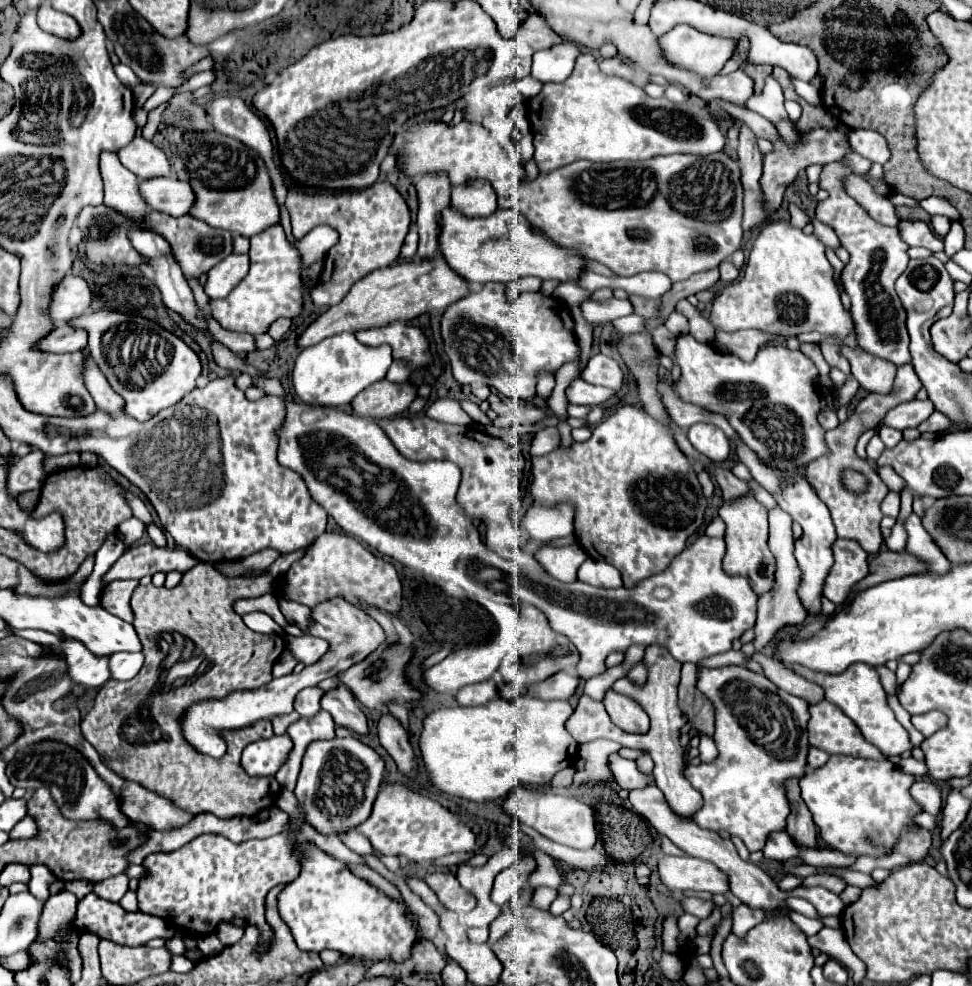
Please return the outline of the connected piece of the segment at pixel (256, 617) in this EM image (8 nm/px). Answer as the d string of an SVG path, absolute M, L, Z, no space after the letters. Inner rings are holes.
M249 613L249 615L243 615L243 621L245 621L251 629L255 629L255 631L271 633L271 635L275 635L275 633L283 635L283 629L281 629L269 615L265 615L265 613Z

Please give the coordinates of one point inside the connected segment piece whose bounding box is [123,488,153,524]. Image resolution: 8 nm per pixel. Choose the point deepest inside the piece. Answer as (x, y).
(139, 509)

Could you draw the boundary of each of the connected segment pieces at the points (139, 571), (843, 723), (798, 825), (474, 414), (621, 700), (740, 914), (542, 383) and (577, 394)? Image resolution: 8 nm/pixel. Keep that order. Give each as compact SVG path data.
M133 545L133 549L127 549L121 559L109 569L109 573L103 577L105 581L113 579L141 579L145 575L155 575L157 571L187 571L197 563L187 551L175 551L175 549L159 549L157 545Z
M821 701L817 705L809 705L809 743L813 747L825 749L829 755L851 755L851 757L885 757L877 747L869 745L861 731L845 713L829 705L829 701Z
M789 779L787 783L787 797L791 803L791 815L787 817L787 833L793 837L793 841L801 847L817 847L817 827L813 823L813 817L805 805L805 801L799 795L799 783L797 779Z
M461 401L459 403L461 405L461 409L473 419L473 421L477 421L477 423L481 423L481 425L489 425L491 421L487 419L487 415L479 409L479 405L477 403L471 403L471 401Z
M609 689L603 703L605 703L605 709L611 721L623 731L627 733L647 733L649 731L647 713L641 707L637 707L637 703L629 701L629 697L621 697L619 693L613 693Z
M739 905L733 909L733 927L731 933L737 937L745 937L749 929L759 925L765 919L765 913L757 913L755 909L745 909L745 905Z
M541 373L539 383L537 383L537 395L541 399L549 399L553 387L555 387L555 377L551 373Z
M575 379L571 381L571 385L567 387L567 399L573 405L601 405L607 399L611 399L615 395L615 391L605 389L605 387L595 387L589 385L583 379Z

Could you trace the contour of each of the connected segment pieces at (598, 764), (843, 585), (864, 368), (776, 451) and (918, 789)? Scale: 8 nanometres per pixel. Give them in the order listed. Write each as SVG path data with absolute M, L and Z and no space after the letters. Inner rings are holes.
M598 739L579 745L579 756L585 759L585 769L574 774L572 786L578 786L584 781L598 783L612 780L613 775L606 768L606 763L609 755L618 750L617 744L607 739L599 739L599 748Z
M837 541L833 547L835 565L833 573L829 573L829 581L825 581L825 597L835 605L843 605L853 589L869 573L867 553L855 545L855 541Z
M843 347L841 353L851 363L851 375L859 381L859 385L869 391L869 393L879 393L887 395L893 389L893 379L895 379L895 365L889 361L881 361L863 349L849 349Z
M681 335L673 355L681 369L681 379L675 383L679 397L725 415L741 443L745 443L771 469L801 471L807 463L829 453L825 429L817 419L821 411L821 395L815 377L819 371L799 349L791 351L787 345L769 343L759 349L755 361L745 363L735 355L719 353L709 343L695 341L691 335Z
M917 781L917 783L913 785L911 793L913 793L915 801L919 801L919 805L921 805L927 813L931 813L931 815L935 815L935 817L939 815L941 805L943 805L943 801L941 801L941 787L939 787L939 785L935 785L935 783L931 783L931 781Z

